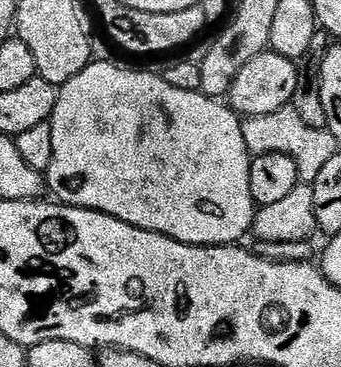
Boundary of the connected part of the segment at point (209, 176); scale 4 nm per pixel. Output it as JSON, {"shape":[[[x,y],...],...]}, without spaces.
{"shape":[[[91,61],[89,66],[85,66],[76,77],[65,82],[58,91],[56,108],[49,120],[52,124],[52,164],[44,175],[49,193],[67,206],[95,210],[141,230],[151,230],[189,246],[233,246],[241,243],[242,237],[251,233],[256,213],[252,188],[248,188],[252,155],[248,144],[244,144],[243,119],[235,114],[225,101],[210,98],[201,92],[183,92],[181,88],[172,88],[172,84],[168,84],[157,73],[145,74],[142,70],[125,70],[122,66],[98,61]]]}

